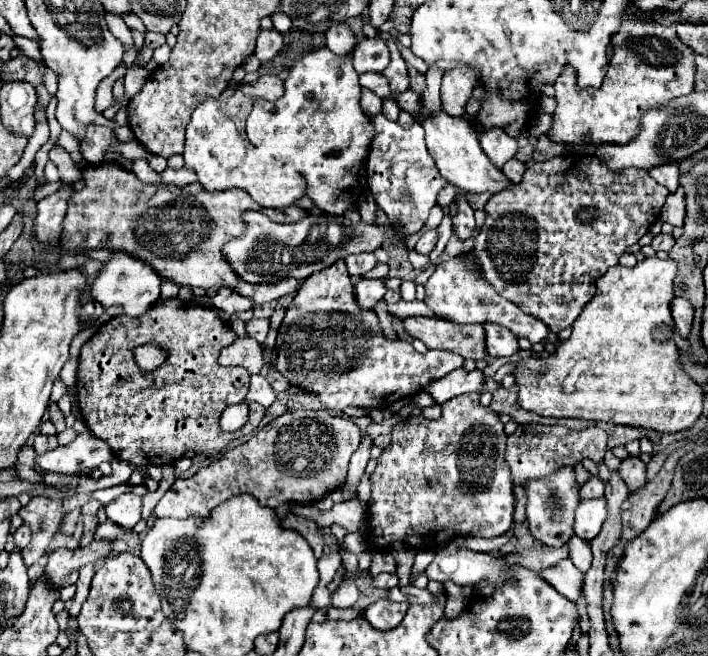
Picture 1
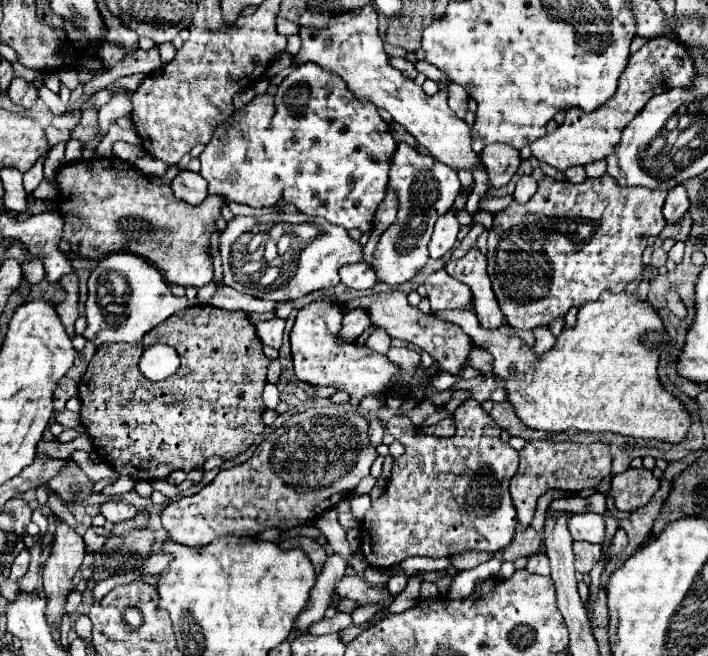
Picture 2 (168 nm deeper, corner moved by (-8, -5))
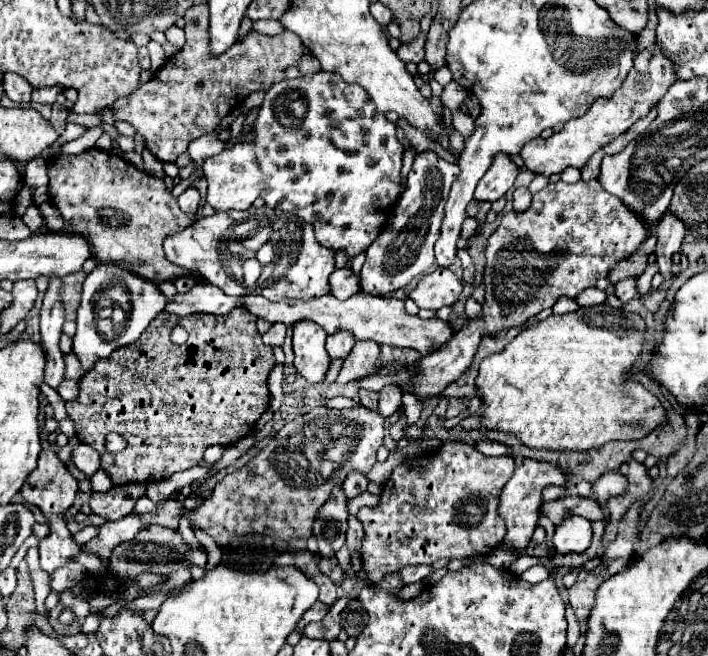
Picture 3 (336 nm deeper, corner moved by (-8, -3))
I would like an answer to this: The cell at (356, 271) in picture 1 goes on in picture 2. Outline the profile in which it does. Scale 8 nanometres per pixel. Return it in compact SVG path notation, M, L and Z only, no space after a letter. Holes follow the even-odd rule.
M365 261L341 267L339 277L343 285L349 289L371 289L377 281L377 277L373 275L373 269Z

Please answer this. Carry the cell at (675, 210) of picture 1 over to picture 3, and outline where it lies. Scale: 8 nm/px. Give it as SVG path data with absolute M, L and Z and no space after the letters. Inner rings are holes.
M655 235L647 237L647 239L641 243L641 247L639 247L631 257L623 259L623 261L609 273L607 279L609 279L611 283L619 283L619 281L625 279L625 277L639 277L639 275L645 271L645 267L647 267L647 257L655 251L655 245L657 245L657 237L655 237Z

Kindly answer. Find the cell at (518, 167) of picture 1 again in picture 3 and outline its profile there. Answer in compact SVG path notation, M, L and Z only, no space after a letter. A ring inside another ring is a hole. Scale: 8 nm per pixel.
M519 187L519 189L515 189L515 193L513 193L513 209L515 211L525 211L527 207L529 207L529 203L531 203L531 191L527 189L527 187Z

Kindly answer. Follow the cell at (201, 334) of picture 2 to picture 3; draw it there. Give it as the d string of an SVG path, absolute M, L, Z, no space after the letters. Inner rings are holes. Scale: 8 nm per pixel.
M243 307L223 317L201 313L181 317L163 311L161 333L145 331L137 345L117 349L117 353L111 353L107 359L99 359L93 369L79 379L79 397L67 403L67 413L75 421L79 441L99 451L101 469L111 475L113 485L161 481L177 471L199 465L209 445L217 443L227 447L253 431L257 419L269 407L267 375L273 365L275 357L271 347L261 341L255 317ZM175 327L187 329L187 343L175 345L171 341L171 331ZM111 431L127 441L121 453L111 453L105 447L105 437Z

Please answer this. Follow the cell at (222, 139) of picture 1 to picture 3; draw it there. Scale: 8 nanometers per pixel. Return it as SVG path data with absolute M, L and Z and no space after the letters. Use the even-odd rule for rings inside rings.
M249 129L247 133L241 135L241 139L229 147L223 149L219 155L213 155L209 159L205 159L203 163L203 173L205 179L209 183L207 187L207 203L217 209L217 211L229 211L229 209L249 209L253 205L253 201L261 195L261 171L255 165L255 151L253 151L253 131Z

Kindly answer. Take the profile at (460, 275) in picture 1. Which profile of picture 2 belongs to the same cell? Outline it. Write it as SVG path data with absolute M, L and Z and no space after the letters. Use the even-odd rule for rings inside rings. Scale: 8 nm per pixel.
M439 269L437 273L429 275L425 279L427 297L431 301L431 311L443 311L443 309L463 309L473 301L471 289L451 275L447 275L445 269Z

